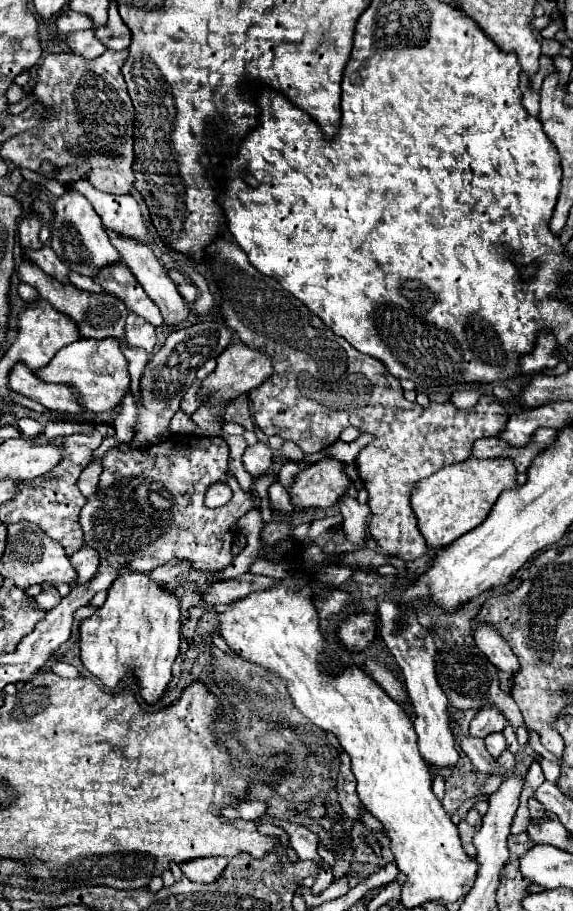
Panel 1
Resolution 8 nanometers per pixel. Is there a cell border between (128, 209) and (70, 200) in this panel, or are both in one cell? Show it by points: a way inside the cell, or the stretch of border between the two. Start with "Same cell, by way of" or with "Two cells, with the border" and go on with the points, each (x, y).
Two cells, with the border (71, 187), (75, 188), (91, 203), (106, 229)

